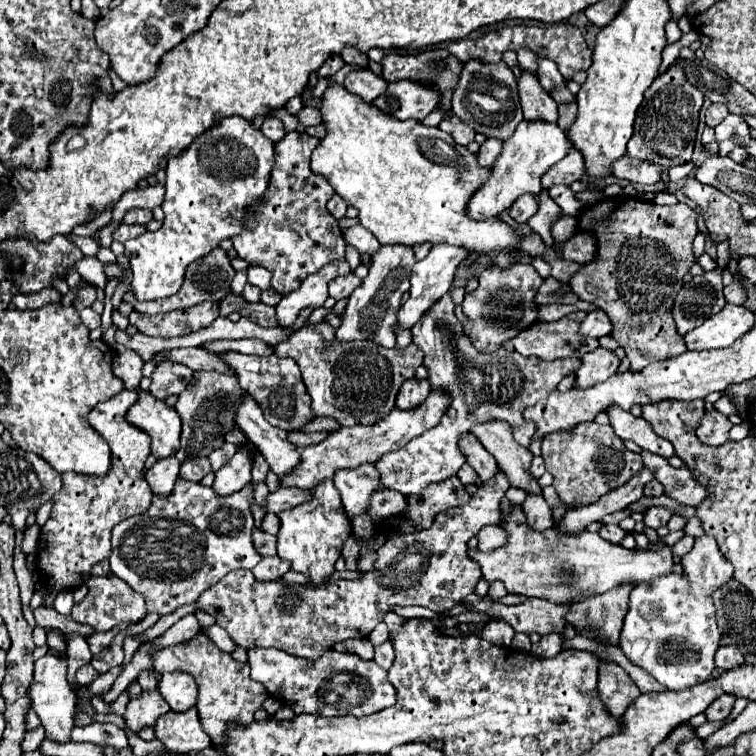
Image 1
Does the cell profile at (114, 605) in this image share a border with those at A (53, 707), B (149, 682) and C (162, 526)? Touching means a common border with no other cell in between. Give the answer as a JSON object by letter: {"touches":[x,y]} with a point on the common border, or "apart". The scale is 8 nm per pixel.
{"A":"apart","B":"apart","C":{"touches":[132,589]}}

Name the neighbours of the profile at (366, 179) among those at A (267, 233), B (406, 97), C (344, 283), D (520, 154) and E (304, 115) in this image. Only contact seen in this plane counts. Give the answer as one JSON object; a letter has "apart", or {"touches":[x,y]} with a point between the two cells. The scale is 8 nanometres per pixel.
{"A":{"touches":[319,175]},"B":{"touches":[393,115]},"C":"apart","D":{"touches":[471,196]},"E":{"touches":[321,115]}}

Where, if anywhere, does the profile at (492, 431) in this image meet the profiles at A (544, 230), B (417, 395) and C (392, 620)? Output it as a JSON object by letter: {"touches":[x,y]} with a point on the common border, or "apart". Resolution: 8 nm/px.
{"A":"apart","B":"apart","C":"apart"}

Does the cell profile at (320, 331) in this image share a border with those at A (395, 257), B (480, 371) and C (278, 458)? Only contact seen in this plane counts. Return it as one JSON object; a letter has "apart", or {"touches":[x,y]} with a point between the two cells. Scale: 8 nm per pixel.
{"A":{"touches":[362,339]},"B":{"touches":[420,349]},"C":"apart"}

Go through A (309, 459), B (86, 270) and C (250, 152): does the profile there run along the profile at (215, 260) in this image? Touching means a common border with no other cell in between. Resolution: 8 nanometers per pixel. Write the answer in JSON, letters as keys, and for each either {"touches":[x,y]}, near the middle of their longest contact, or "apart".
{"A":"apart","B":{"touches":[104,274]},"C":{"touches":[179,287]}}

